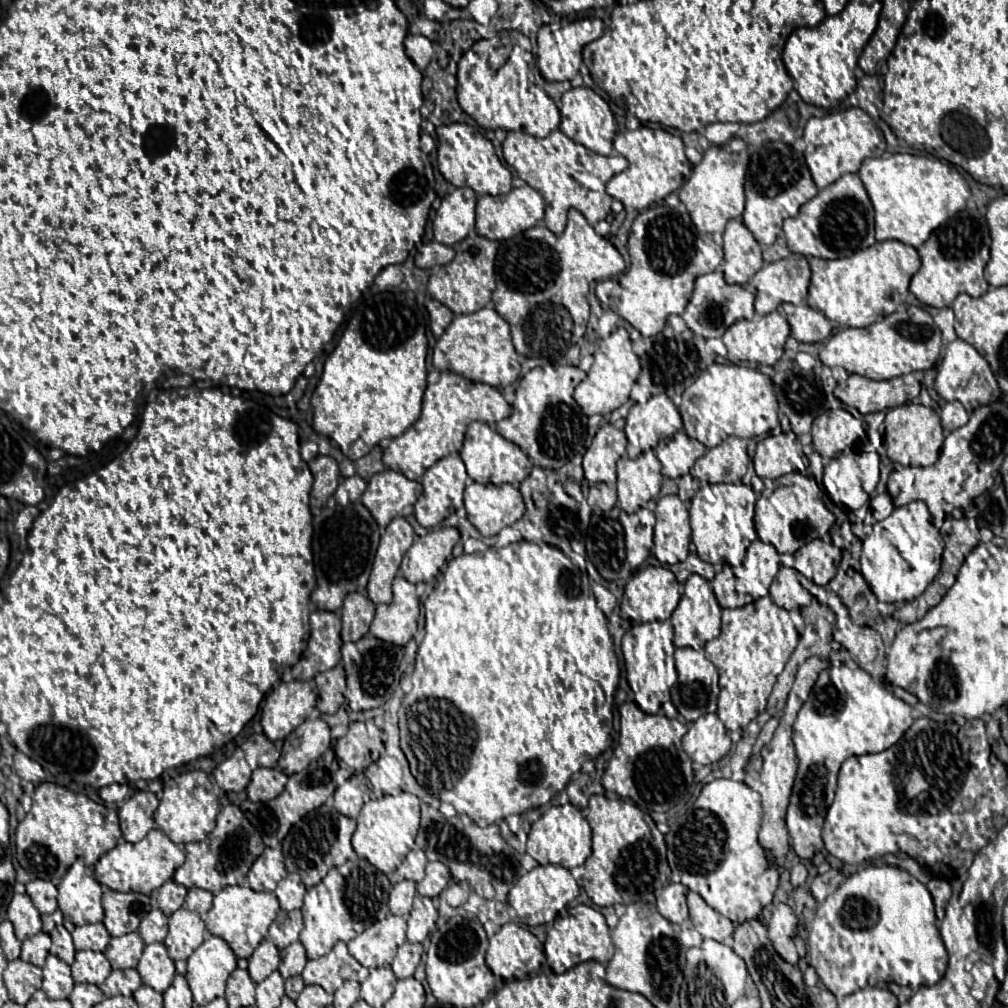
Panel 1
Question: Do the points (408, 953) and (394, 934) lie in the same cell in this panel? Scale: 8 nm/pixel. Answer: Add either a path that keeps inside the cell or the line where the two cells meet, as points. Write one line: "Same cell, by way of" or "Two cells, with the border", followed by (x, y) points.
Two cells, with the border (393, 970), (391, 964), (395, 960), (399, 946), (409, 942)

